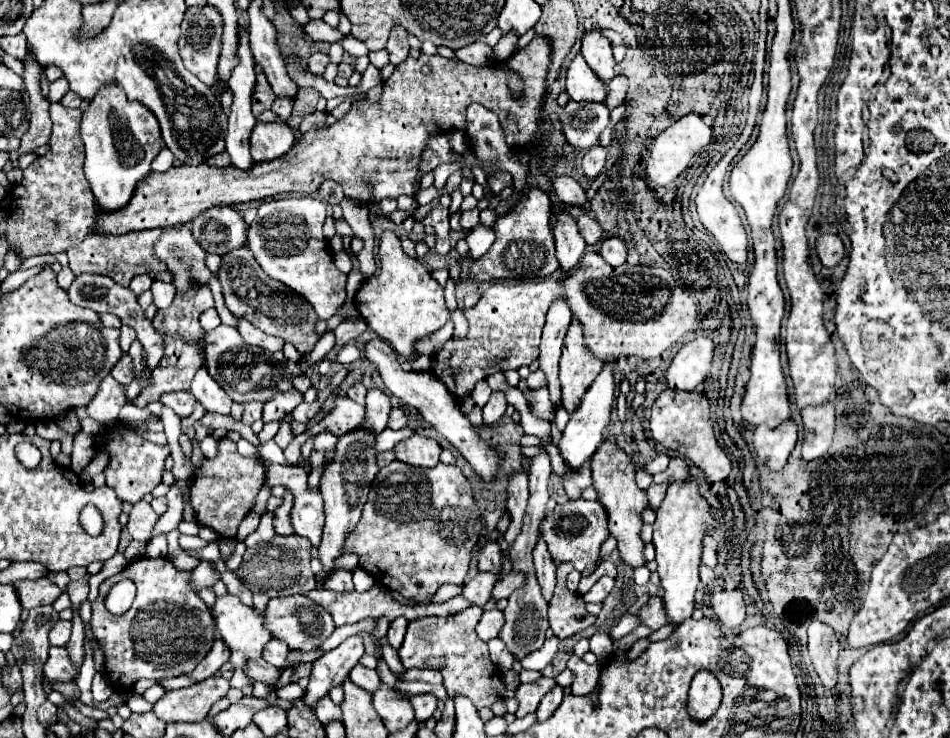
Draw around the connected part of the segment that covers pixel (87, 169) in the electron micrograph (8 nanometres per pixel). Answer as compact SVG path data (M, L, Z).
M106 85L82 115L82 141L86 147L84 173L104 213L120 211L130 203L136 185L150 173L150 163L160 151L160 127L156 117L136 101L126 101L118 85Z

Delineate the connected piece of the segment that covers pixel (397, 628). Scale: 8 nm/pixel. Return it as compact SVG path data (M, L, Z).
M396 617L392 623L390 623L390 629L388 629L388 641L394 649L398 649L404 641L404 633L406 633L406 627L408 627L408 619L406 617Z

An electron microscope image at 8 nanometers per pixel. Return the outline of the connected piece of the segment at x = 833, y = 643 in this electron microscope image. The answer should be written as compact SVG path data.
M812 621L808 627L808 649L822 683L826 687L834 687L838 681L836 659L840 651L840 641L834 629L822 621Z

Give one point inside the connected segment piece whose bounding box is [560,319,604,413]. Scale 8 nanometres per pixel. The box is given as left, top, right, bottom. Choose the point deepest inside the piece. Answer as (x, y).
(579, 366)

